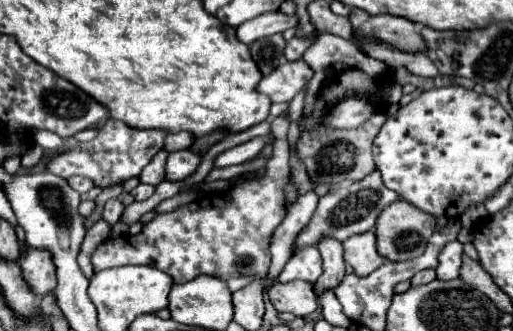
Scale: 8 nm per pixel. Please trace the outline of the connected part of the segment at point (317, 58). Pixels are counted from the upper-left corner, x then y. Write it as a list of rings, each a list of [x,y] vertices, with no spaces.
[[[320,33],[316,43],[312,47],[308,47],[308,51],[304,53],[304,61],[312,67],[314,77],[306,85],[302,115],[312,115],[316,97],[318,97],[322,83],[324,83],[324,71],[328,69],[330,63],[346,61],[350,67],[356,67],[356,69],[368,73],[372,79],[378,79],[388,69],[386,63],[368,57],[352,41],[340,39],[336,35],[324,35],[324,33]]]

